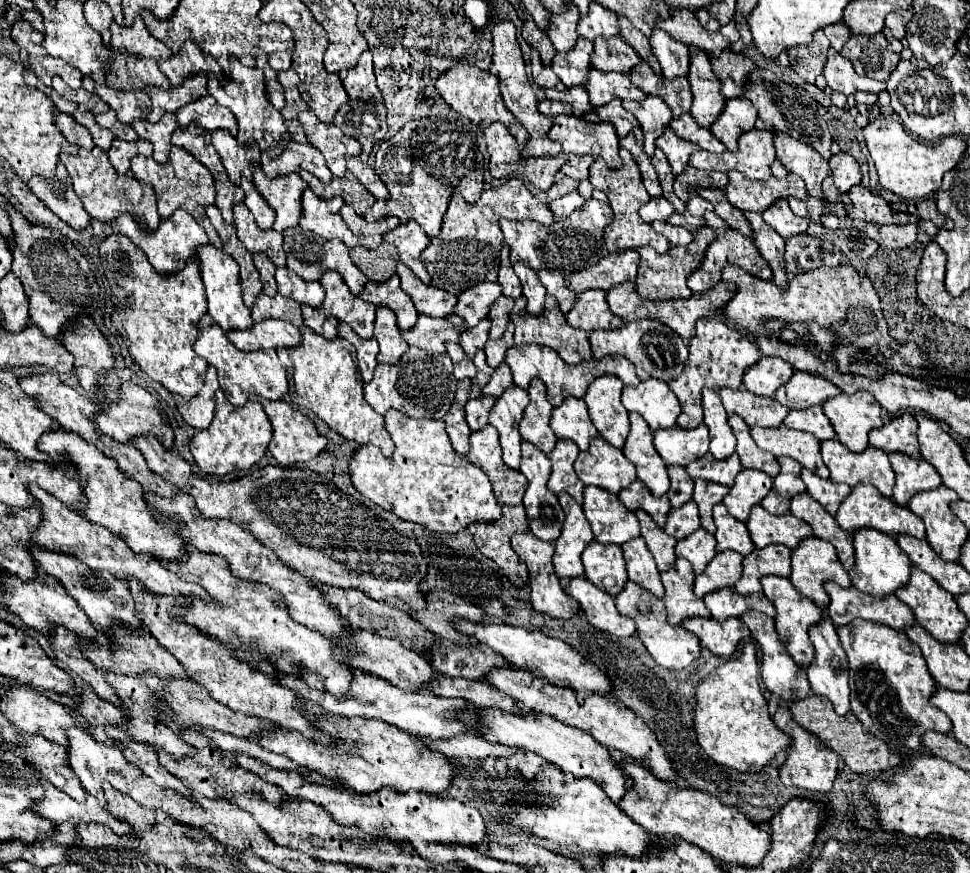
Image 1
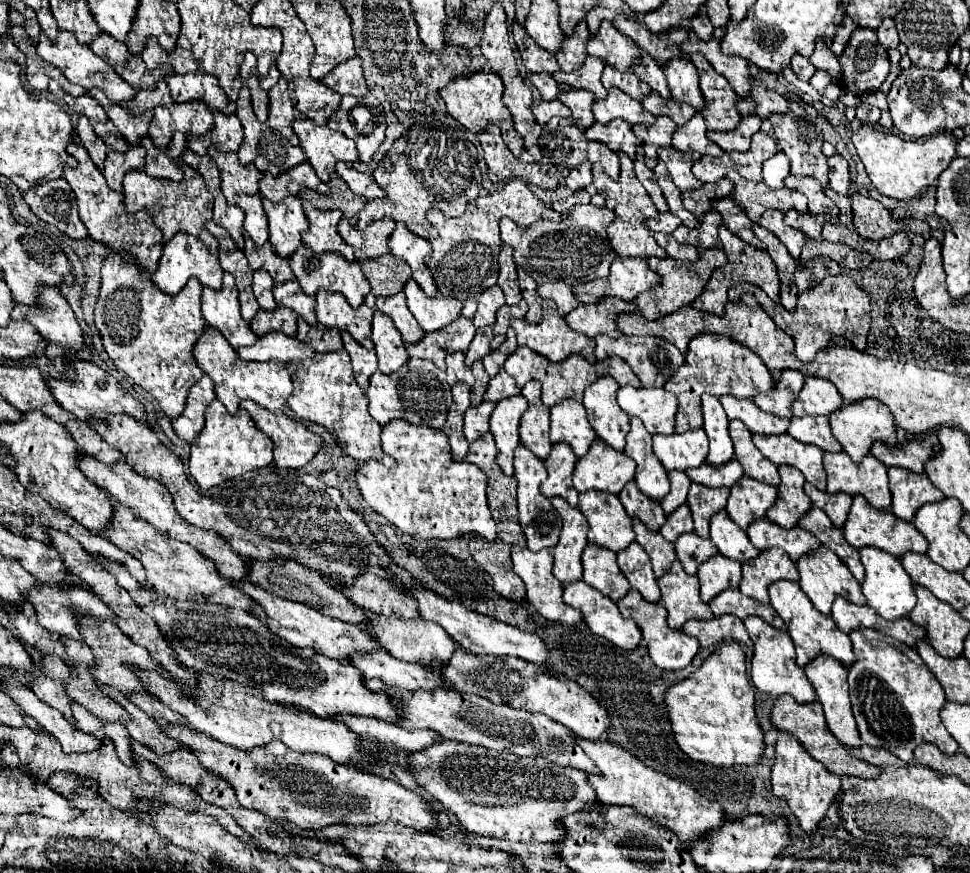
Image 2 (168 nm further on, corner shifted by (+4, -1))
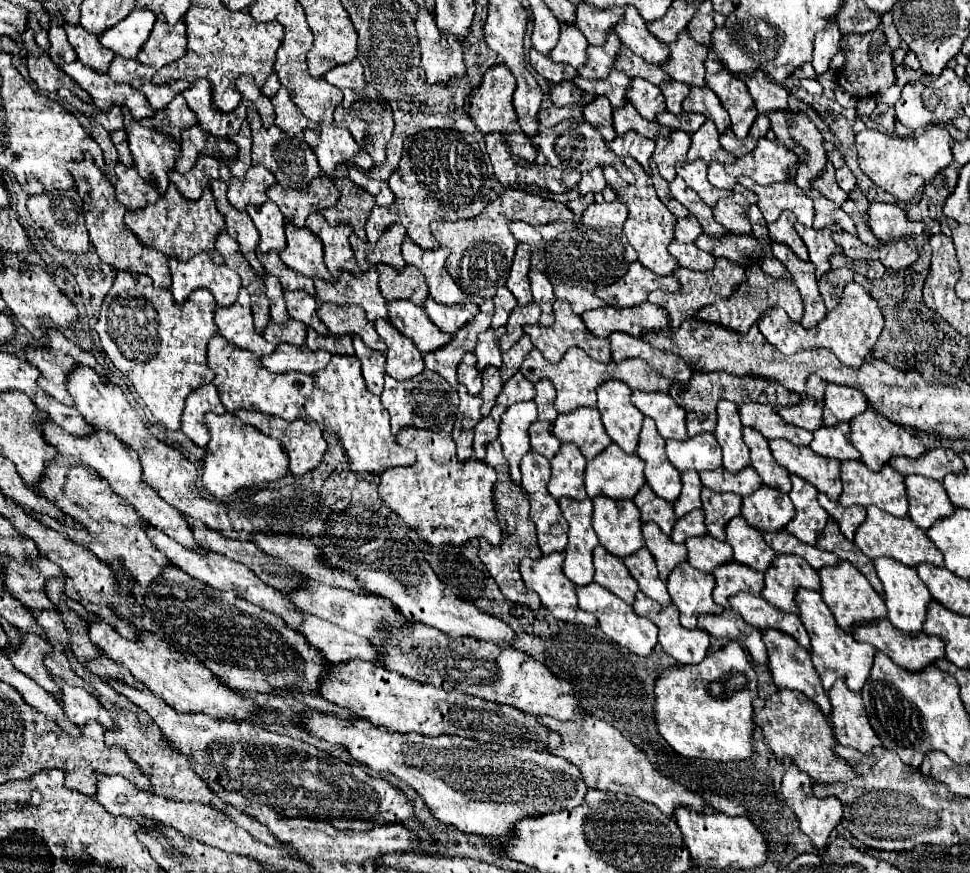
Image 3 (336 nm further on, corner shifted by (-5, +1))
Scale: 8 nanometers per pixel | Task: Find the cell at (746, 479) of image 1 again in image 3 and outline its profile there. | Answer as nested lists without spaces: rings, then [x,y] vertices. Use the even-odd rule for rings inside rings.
[[[763,485],[743,497],[741,515],[757,531],[781,531],[795,517],[795,507],[789,495]]]

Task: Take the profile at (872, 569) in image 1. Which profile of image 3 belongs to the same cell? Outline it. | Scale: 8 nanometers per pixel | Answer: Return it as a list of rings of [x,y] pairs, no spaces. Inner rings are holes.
[[[879,557],[875,561],[875,569],[877,569],[877,577],[881,579],[883,589],[885,589],[883,599],[885,599],[887,611],[889,611],[889,621],[907,635],[919,635],[923,631],[927,605],[933,597],[931,597],[931,593],[927,593],[927,587],[923,585],[923,581],[919,581],[917,571],[911,567],[899,565],[887,557]]]

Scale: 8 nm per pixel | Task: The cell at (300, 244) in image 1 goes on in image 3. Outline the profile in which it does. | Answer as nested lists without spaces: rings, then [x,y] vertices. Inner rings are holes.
[[[369,269],[367,273],[355,277],[351,273],[341,273],[337,283],[325,283],[315,279],[317,301],[331,305],[361,305],[367,313],[369,321],[387,319],[387,301],[383,299],[377,285],[377,269]]]

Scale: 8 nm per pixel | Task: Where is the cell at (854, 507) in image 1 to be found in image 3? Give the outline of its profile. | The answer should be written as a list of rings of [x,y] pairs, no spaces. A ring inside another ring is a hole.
[[[869,507],[867,509],[867,519],[857,529],[855,545],[869,559],[889,557],[889,559],[895,559],[895,561],[899,561],[899,563],[903,563],[907,567],[917,567],[919,563],[931,563],[931,565],[937,565],[937,567],[943,565],[943,557],[941,557],[939,549],[933,545],[933,541],[925,535],[923,529],[917,529],[917,525],[911,523],[907,517],[899,519],[899,517],[889,515],[883,509],[877,509],[877,507]]]

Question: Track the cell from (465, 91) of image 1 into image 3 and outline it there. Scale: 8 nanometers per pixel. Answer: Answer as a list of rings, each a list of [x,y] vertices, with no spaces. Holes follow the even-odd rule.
[[[493,65],[485,75],[483,75],[483,83],[473,91],[471,95],[471,105],[469,105],[469,117],[473,119],[473,123],[479,127],[481,133],[493,133],[499,131],[505,135],[509,145],[523,145],[523,159],[533,163],[537,157],[537,149],[533,145],[531,139],[527,139],[527,135],[521,131],[517,117],[515,117],[515,109],[513,109],[513,91],[515,91],[515,77],[513,73],[505,67],[505,65]]]

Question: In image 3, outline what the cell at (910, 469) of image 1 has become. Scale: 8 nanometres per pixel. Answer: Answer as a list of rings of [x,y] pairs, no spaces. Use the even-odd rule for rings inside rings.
[[[905,477],[909,495],[909,519],[919,529],[929,529],[935,521],[945,519],[953,513],[953,505],[939,481],[927,477]]]

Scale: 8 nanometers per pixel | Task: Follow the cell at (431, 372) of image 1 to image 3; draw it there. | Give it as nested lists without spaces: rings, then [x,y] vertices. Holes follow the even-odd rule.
[[[423,371],[421,375],[409,381],[395,381],[385,375],[385,389],[381,393],[381,401],[391,415],[391,433],[397,435],[405,427],[417,427],[437,433],[451,433],[455,423],[455,413],[459,407],[459,395],[451,389],[451,385],[435,371]]]

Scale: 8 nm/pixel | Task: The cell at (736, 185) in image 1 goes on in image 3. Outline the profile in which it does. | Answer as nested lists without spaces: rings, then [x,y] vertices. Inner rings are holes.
[[[793,181],[767,187],[753,183],[751,189],[759,197],[757,207],[761,209],[767,223],[775,223],[781,211],[791,211],[805,227],[813,225],[813,201]]]

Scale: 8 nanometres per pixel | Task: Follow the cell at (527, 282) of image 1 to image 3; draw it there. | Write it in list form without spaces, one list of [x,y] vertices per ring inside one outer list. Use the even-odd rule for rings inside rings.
[[[531,269],[529,279],[531,279],[531,291],[533,291],[533,297],[535,297],[535,303],[541,307],[539,323],[541,323],[541,325],[551,325],[551,321],[553,321],[553,309],[551,309],[551,305],[555,303],[553,285],[551,285],[551,281],[549,281],[543,273],[539,273],[537,269]]]

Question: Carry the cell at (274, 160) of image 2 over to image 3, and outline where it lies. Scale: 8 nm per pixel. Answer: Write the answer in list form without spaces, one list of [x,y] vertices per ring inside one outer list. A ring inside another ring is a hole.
[[[255,111],[249,113],[247,117],[249,125],[251,125],[251,133],[253,133],[253,163],[255,165],[263,165],[267,167],[279,181],[279,185],[283,189],[295,189],[295,191],[305,191],[307,185],[315,179],[315,177],[321,177],[321,169],[317,165],[317,157],[315,153],[311,151],[311,147],[307,143],[299,143],[291,137],[287,137],[281,129],[277,129],[275,125],[271,129],[265,129],[261,125],[261,119]]]

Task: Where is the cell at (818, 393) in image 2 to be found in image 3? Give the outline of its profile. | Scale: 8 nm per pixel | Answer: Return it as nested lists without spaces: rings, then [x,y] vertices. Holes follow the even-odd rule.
[[[825,385],[825,425],[833,427],[841,421],[851,421],[863,411],[867,411],[867,397],[859,393],[859,389],[843,387],[843,385]]]

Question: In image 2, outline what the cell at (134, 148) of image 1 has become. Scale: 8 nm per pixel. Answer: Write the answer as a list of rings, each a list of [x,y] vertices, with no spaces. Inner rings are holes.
[[[142,145],[132,147],[126,153],[110,151],[108,157],[106,157],[106,165],[104,165],[104,177],[108,181],[108,187],[114,189],[114,191],[122,191],[124,175],[132,169],[142,169],[144,157],[146,157],[146,151],[144,151]]]

